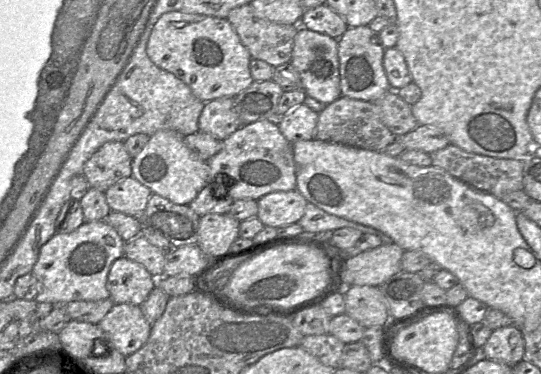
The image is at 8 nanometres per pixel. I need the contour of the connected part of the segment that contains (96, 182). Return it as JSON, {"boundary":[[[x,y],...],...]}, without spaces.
{"boundary":[[[108,141],[87,160],[82,174],[90,187],[106,191],[110,186],[132,176],[132,160],[124,141]]]}

